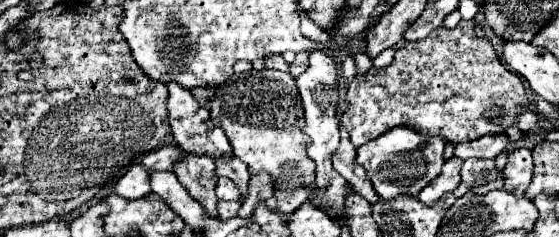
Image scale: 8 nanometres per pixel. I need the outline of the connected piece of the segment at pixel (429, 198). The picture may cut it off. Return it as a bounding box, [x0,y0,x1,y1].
[418,157,462,205]

